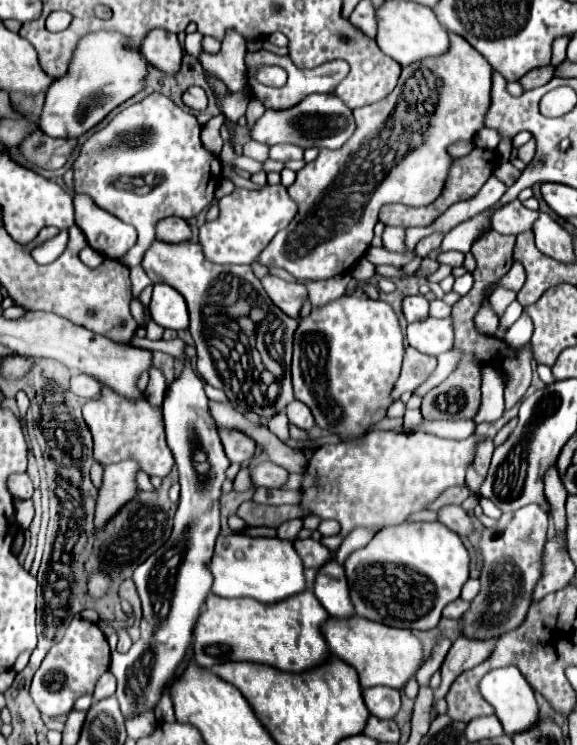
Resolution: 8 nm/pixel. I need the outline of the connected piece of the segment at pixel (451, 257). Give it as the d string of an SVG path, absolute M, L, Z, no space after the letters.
M448 250L448 252L440 252L438 254L438 262L440 264L448 264L448 266L462 266L464 262L464 254L462 252L456 252L456 250Z

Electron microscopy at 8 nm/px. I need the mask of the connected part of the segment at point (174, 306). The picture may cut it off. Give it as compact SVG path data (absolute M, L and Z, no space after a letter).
M154 284L150 316L162 328L184 330L188 328L188 310L180 292L170 288L168 284Z

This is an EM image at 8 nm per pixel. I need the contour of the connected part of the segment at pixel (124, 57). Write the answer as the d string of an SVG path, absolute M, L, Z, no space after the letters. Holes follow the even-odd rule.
M90 32L80 38L64 76L56 78L46 94L40 130L48 136L82 136L112 110L146 88L148 62L128 44L122 32ZM104 96L104 98L98 98Z

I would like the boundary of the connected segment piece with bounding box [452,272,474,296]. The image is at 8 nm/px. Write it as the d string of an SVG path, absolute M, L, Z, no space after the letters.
M466 272L464 276L456 278L456 282L454 282L454 288L452 288L452 290L454 290L456 294L464 296L464 294L472 288L472 282L474 282L474 280L472 280L472 274L470 274L470 272Z

